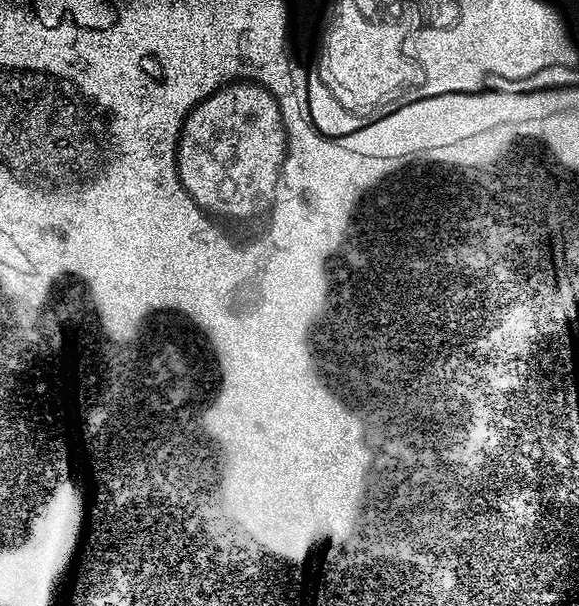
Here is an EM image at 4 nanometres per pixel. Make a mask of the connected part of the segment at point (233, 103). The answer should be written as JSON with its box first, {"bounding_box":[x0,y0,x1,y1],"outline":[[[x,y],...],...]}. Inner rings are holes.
{"bounding_box":[177,81,285,215],"outline":[[[234,81],[220,87],[215,93],[211,93],[207,98],[198,103],[191,109],[191,113],[185,118],[185,123],[181,127],[181,136],[177,142],[177,176],[187,189],[189,195],[197,195],[205,207],[217,207],[217,211],[233,211],[236,215],[245,215],[245,211],[253,211],[253,207],[261,207],[265,203],[266,197],[269,196],[269,190],[273,188],[273,179],[277,176],[277,163],[281,163],[281,138],[285,136],[285,122],[281,119],[281,110],[277,104],[276,97],[257,83],[248,81]]]}

